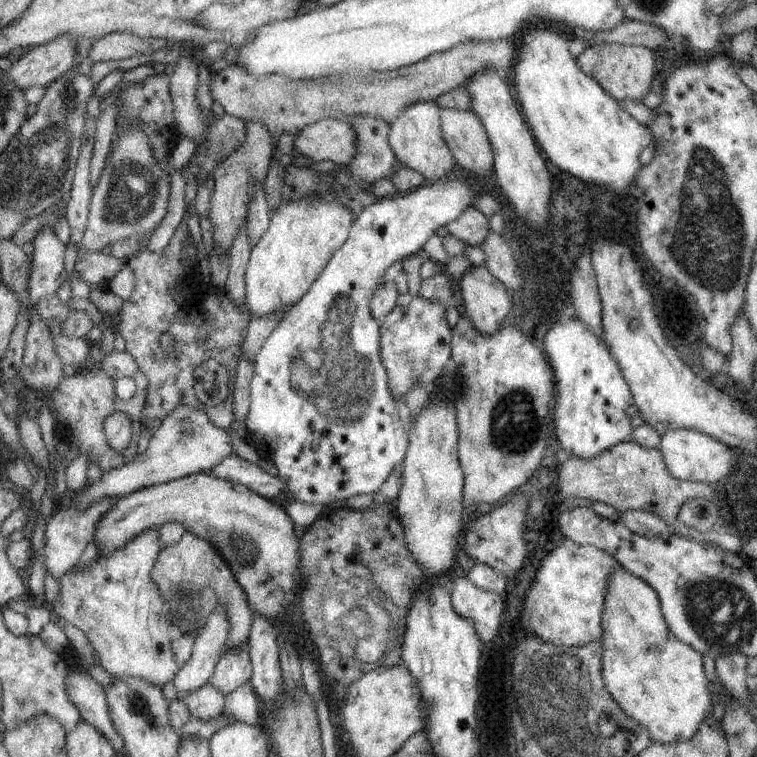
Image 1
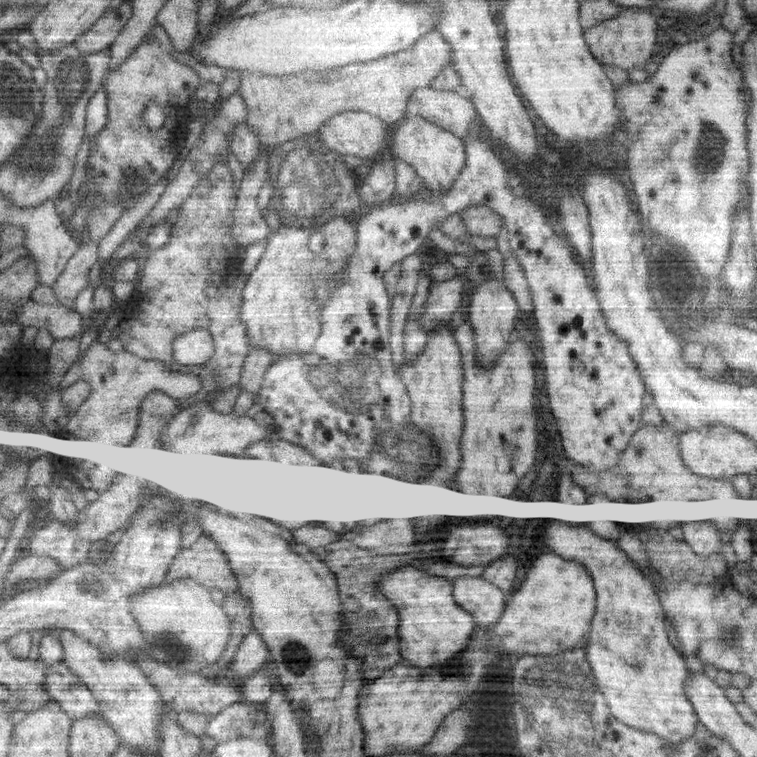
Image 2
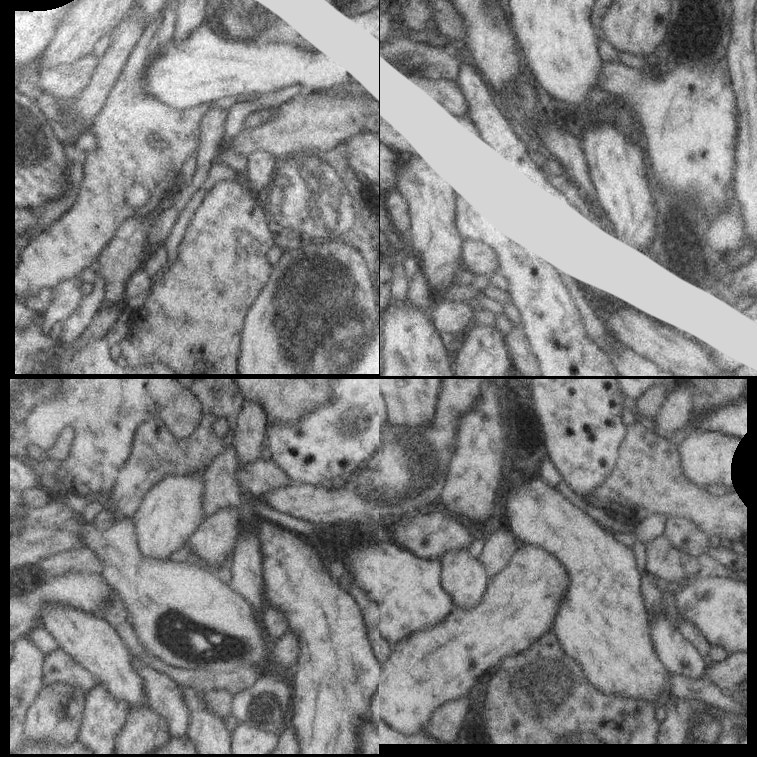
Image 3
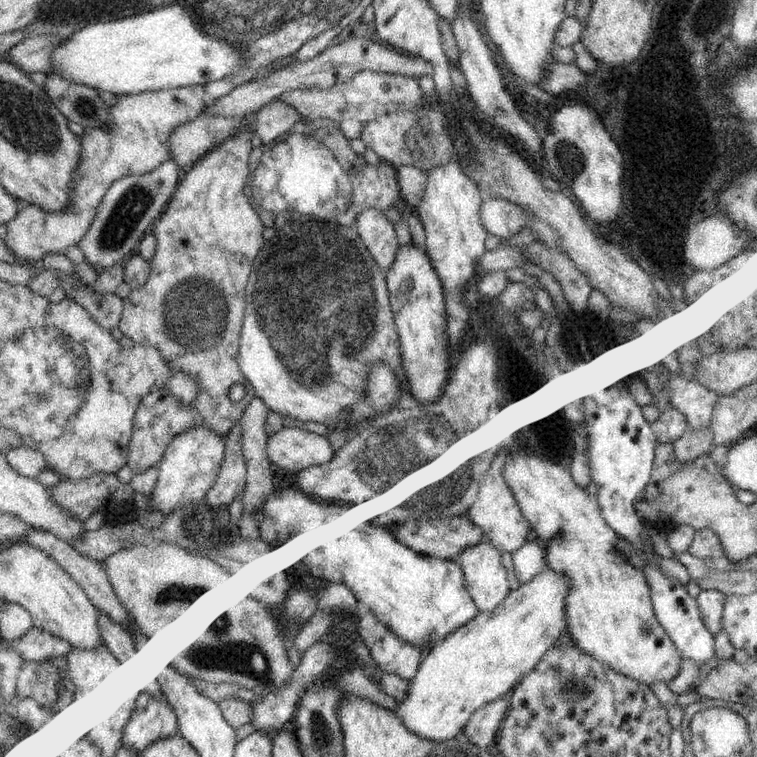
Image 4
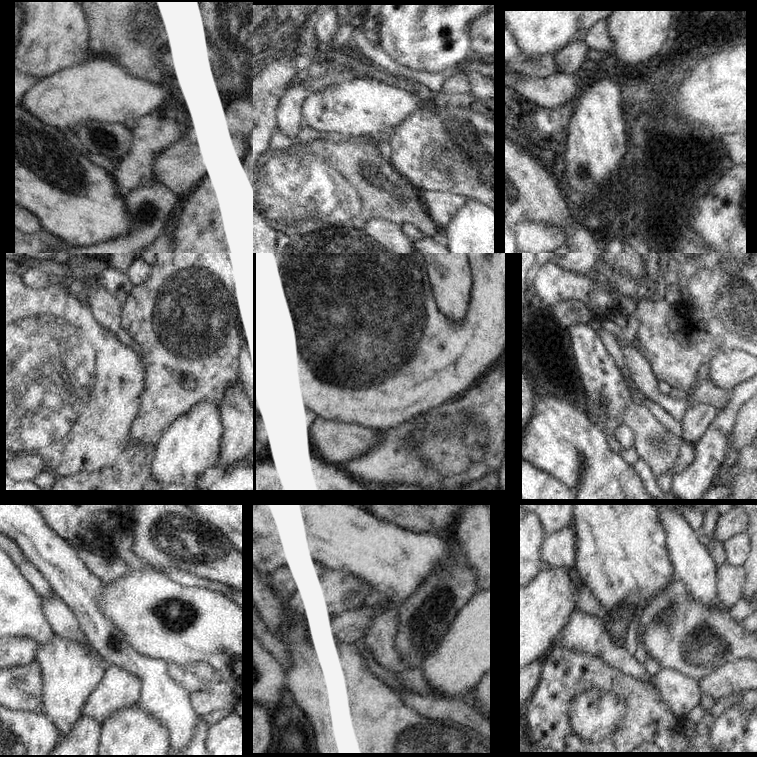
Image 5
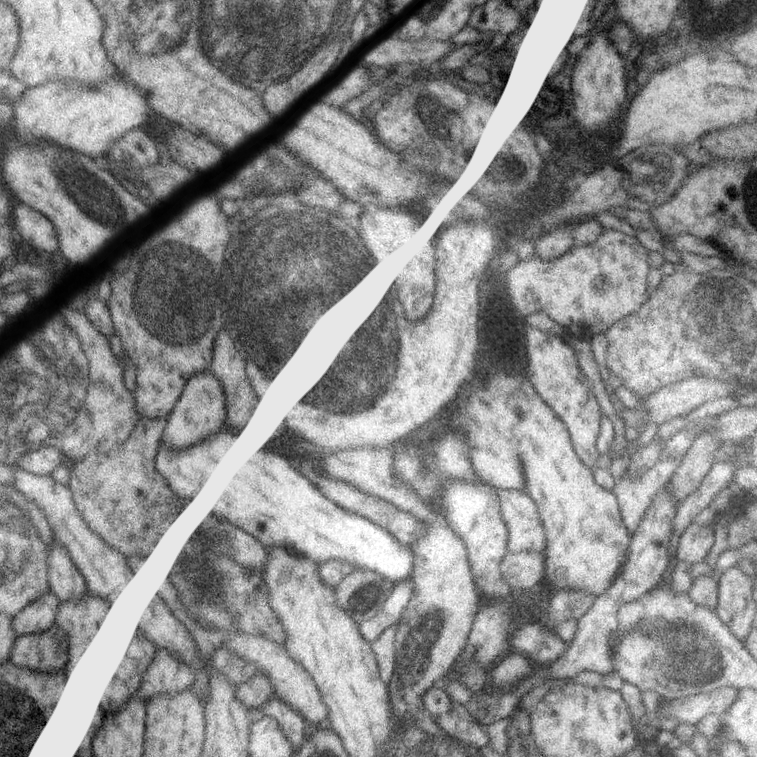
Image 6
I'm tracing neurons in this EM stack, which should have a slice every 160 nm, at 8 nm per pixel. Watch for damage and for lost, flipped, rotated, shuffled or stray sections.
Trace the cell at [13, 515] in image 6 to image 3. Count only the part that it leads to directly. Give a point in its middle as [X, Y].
[90, 639]

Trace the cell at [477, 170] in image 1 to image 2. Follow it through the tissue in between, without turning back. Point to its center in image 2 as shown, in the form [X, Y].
[453, 112]

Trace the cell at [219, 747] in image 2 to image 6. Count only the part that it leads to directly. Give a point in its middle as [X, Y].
[267, 746]

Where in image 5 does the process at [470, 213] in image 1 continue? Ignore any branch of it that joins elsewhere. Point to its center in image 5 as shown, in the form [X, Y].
[534, 240]

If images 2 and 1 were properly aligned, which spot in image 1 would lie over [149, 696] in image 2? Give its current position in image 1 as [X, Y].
[150, 682]

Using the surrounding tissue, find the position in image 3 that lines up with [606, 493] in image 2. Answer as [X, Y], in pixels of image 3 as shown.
[587, 499]

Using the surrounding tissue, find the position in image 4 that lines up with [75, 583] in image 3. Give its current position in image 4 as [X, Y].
[66, 566]

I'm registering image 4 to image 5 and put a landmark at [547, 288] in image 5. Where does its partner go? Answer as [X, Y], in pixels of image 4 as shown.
[503, 286]

